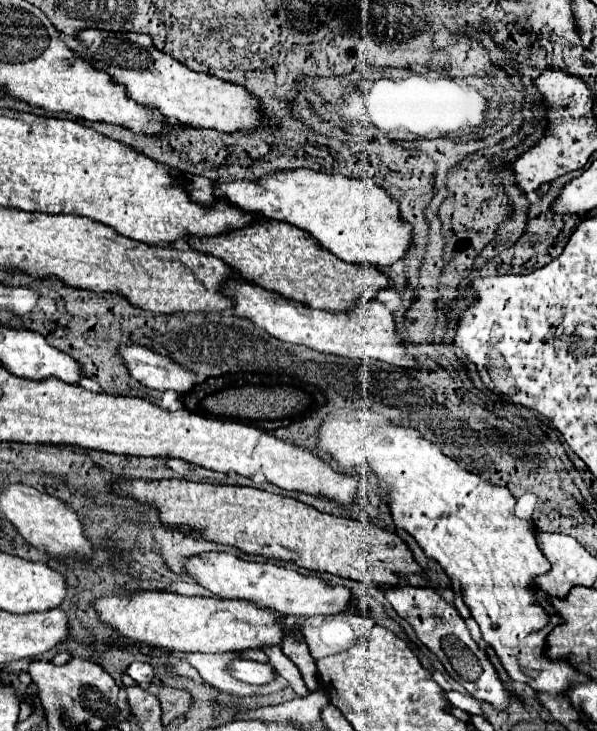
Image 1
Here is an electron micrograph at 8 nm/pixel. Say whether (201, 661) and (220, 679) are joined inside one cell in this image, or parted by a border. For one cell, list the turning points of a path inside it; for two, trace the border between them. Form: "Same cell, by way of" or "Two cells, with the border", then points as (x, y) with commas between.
Same cell, by way of (211, 671)

